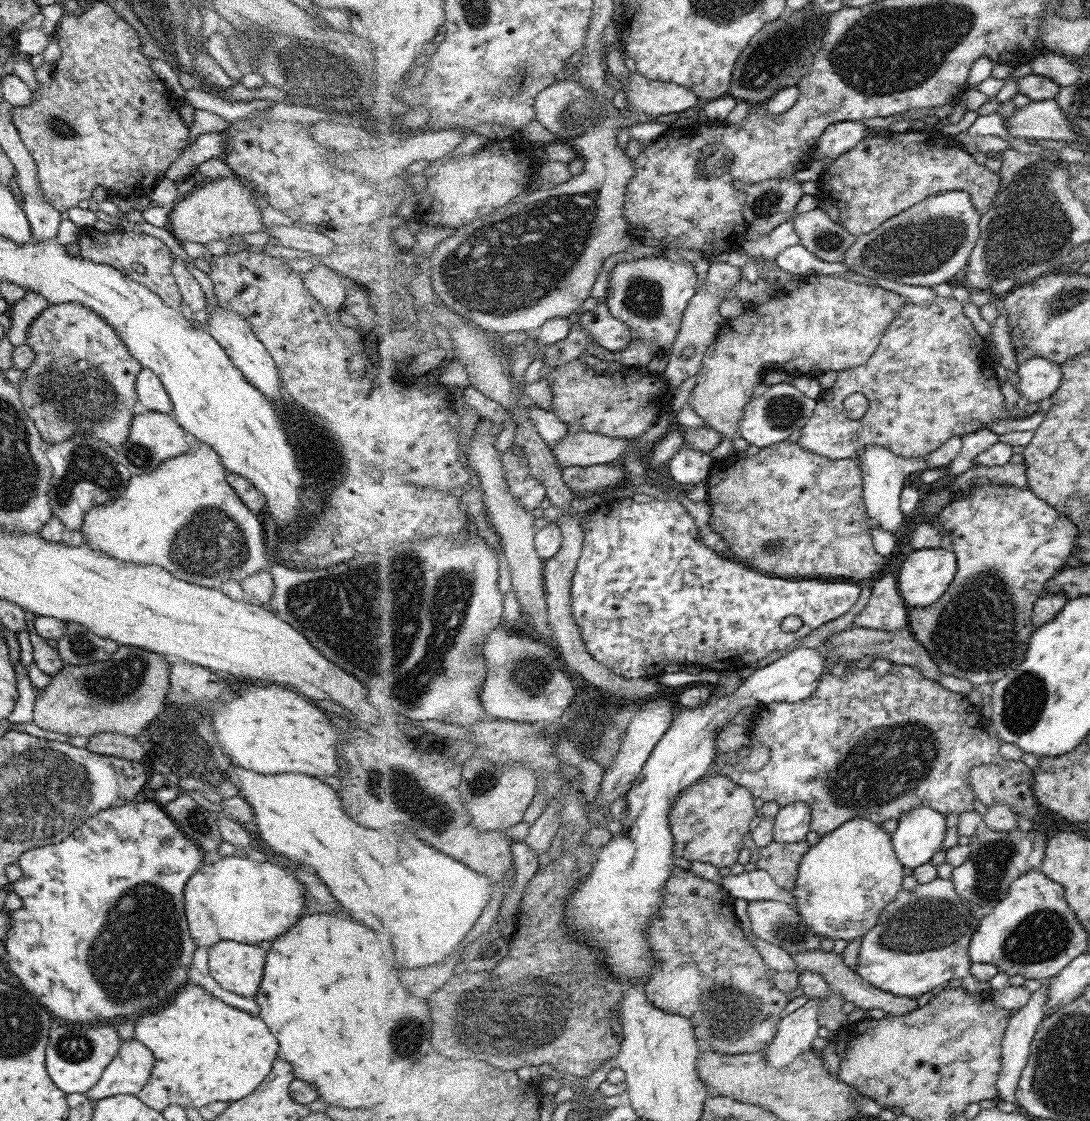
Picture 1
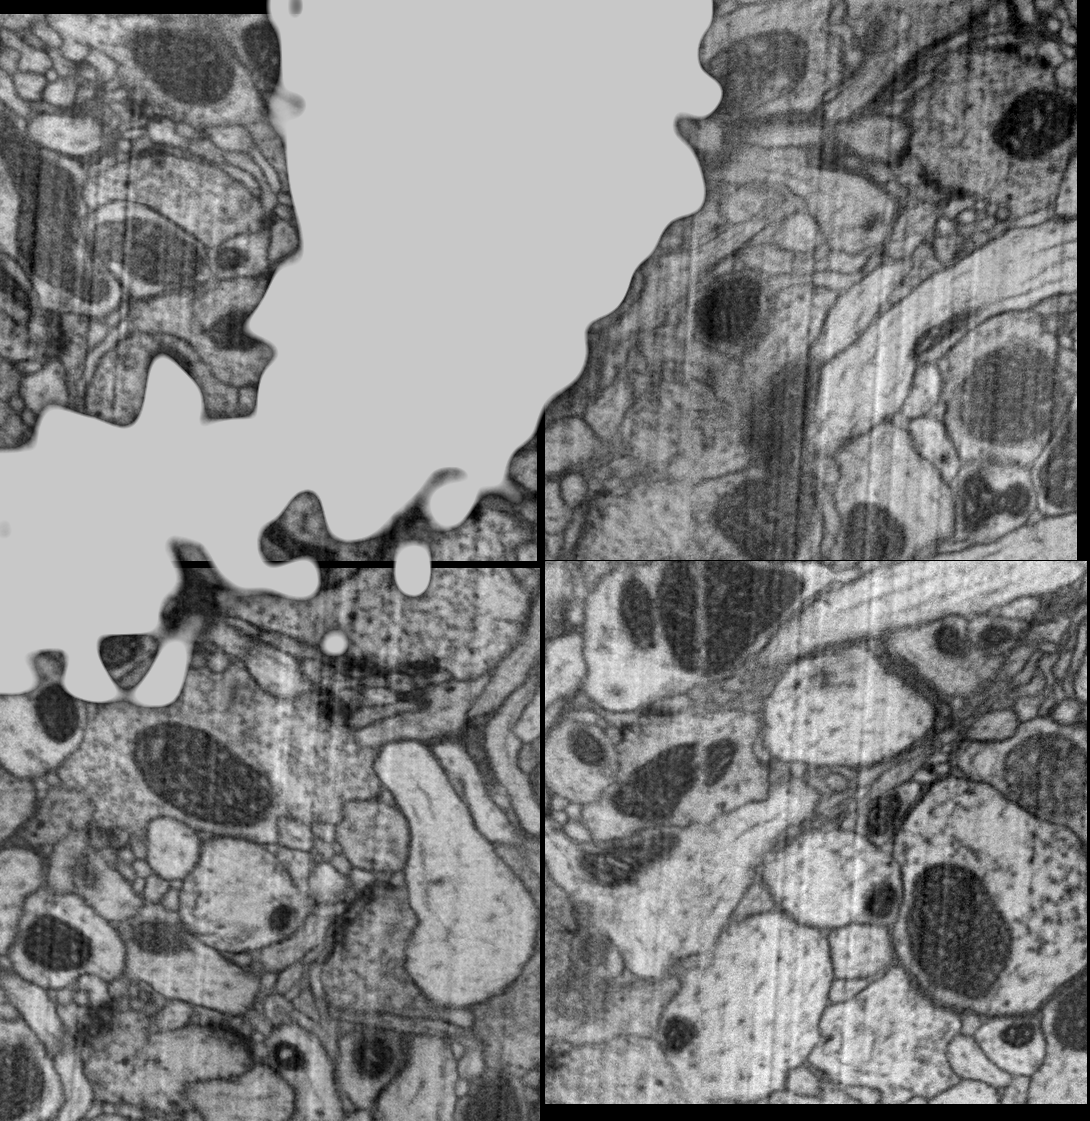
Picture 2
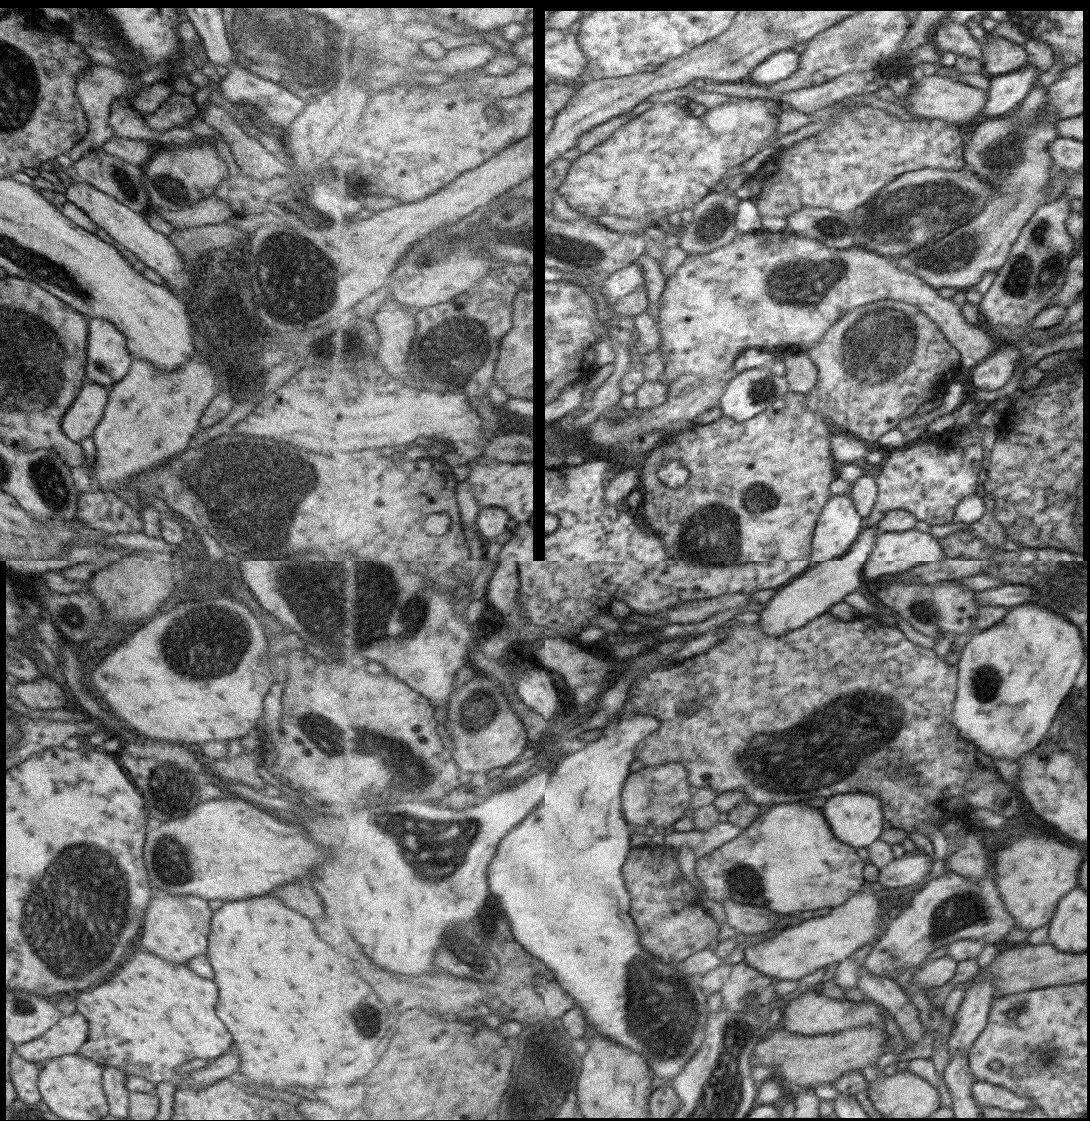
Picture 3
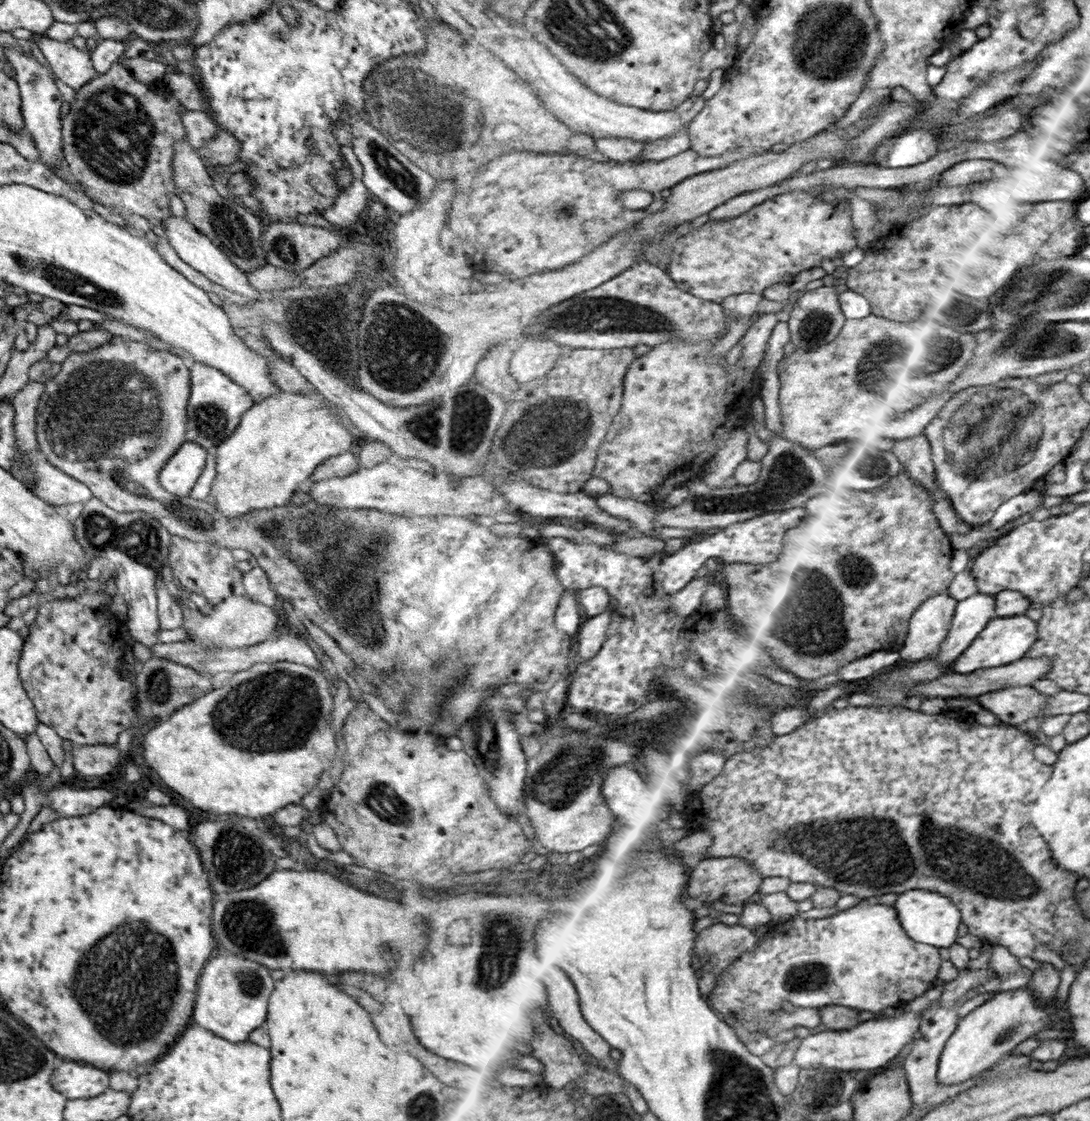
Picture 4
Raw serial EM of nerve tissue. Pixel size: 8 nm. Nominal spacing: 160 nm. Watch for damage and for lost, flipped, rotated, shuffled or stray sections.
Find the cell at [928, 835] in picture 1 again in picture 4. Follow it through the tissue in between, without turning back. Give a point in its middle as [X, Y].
[936, 920]

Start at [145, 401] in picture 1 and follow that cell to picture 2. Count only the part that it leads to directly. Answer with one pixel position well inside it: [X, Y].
[924, 391]

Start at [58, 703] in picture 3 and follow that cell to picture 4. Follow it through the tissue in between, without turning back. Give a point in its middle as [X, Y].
[100, 760]

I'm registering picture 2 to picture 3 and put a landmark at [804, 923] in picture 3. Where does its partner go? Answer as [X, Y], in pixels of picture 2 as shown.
[228, 963]

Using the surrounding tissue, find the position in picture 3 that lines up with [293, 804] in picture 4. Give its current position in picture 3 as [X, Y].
[223, 732]

